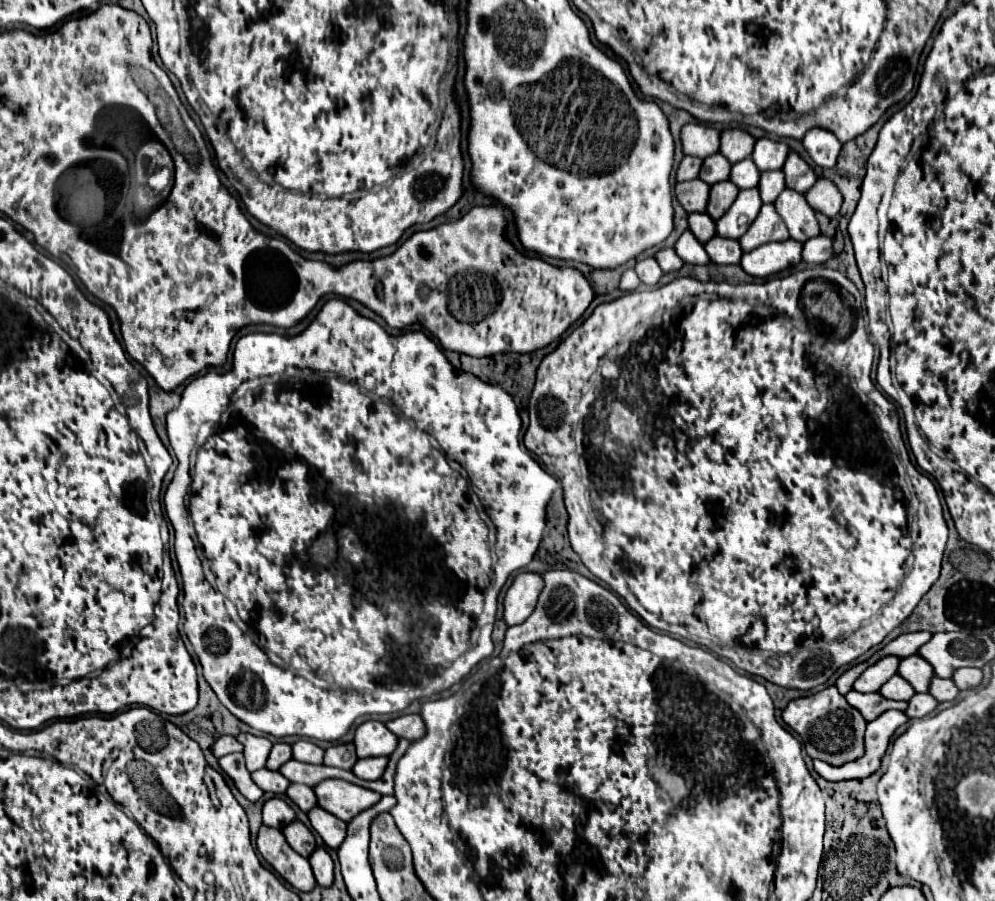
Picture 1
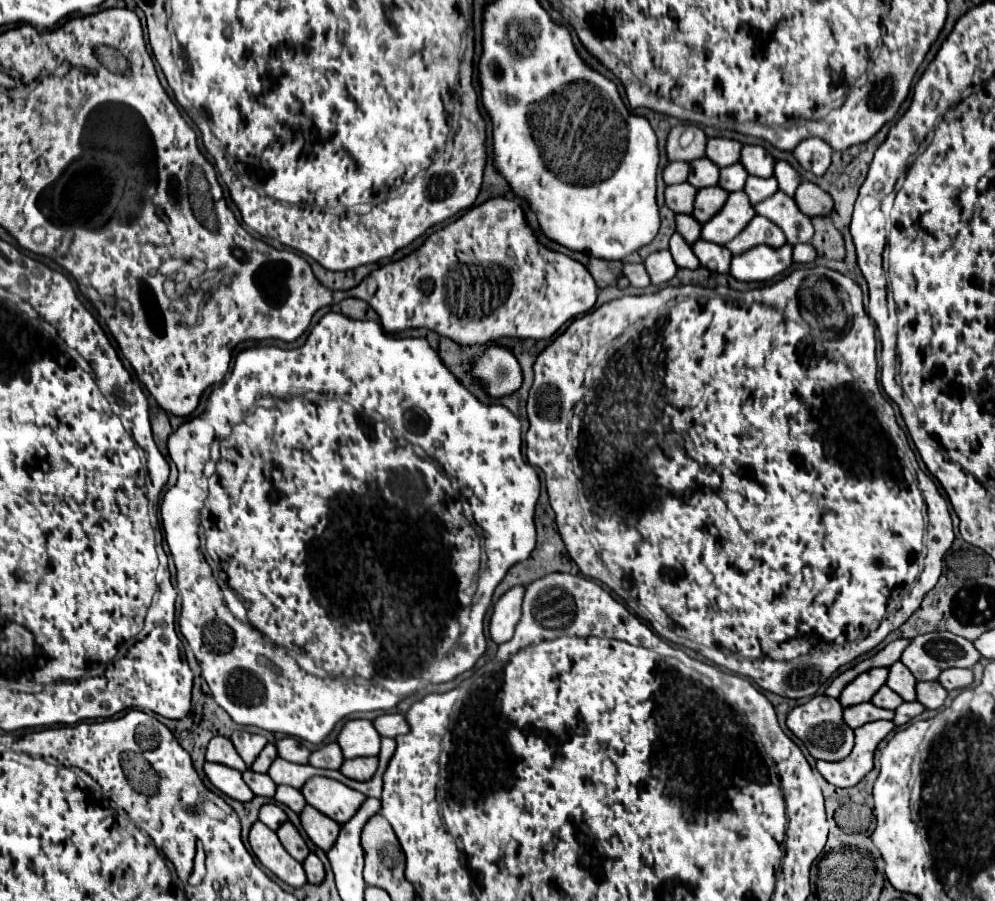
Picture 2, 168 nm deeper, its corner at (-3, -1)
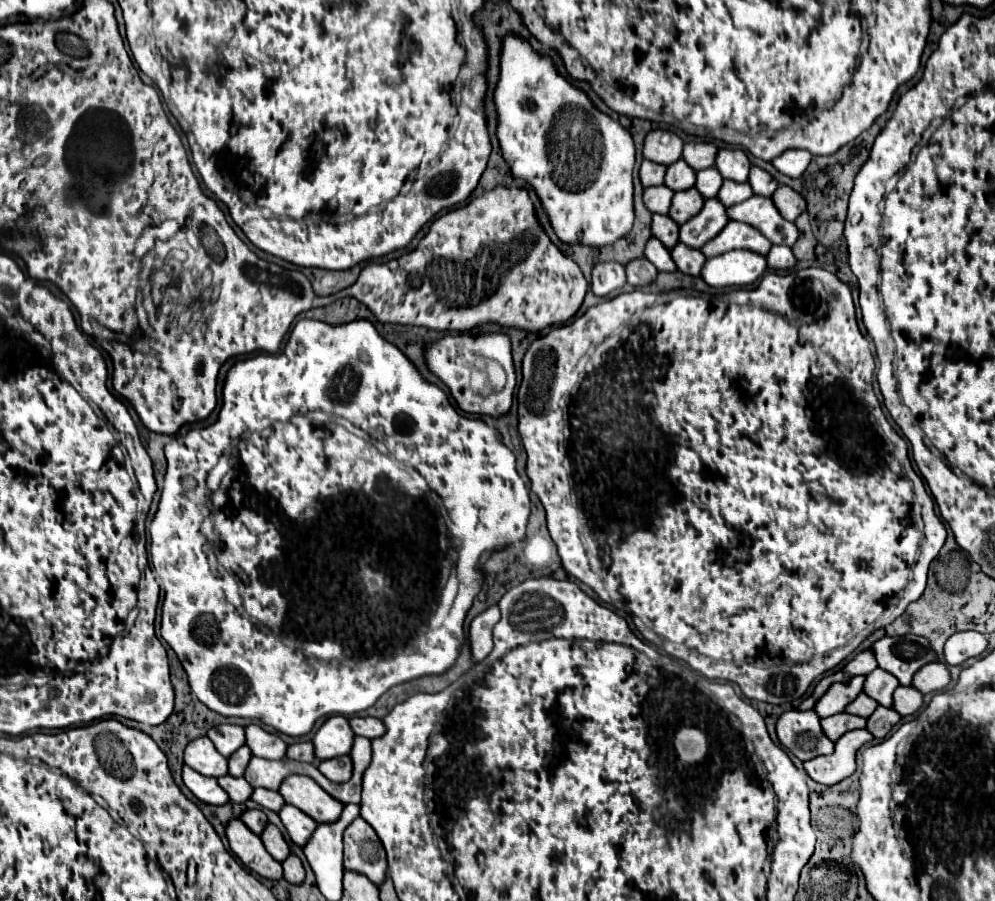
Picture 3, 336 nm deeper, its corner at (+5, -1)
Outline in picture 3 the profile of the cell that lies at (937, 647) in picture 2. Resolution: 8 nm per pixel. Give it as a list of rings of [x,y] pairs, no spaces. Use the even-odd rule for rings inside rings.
[[[916,635],[884,637],[872,645],[872,653],[876,653],[878,667],[892,673],[900,685],[910,685],[912,675],[922,665],[936,661],[930,643]]]

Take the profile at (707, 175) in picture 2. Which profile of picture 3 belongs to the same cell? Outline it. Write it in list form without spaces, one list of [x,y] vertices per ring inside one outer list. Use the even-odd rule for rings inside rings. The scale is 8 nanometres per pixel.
[[[684,159],[668,165],[666,175],[664,175],[664,185],[668,185],[668,189],[684,191],[684,189],[694,187],[694,183],[696,183],[696,171],[690,169]]]

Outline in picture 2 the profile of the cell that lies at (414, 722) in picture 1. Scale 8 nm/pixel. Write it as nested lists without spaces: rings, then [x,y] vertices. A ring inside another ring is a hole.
[[[388,713],[374,719],[374,727],[382,737],[398,737],[408,733],[408,721],[404,721],[402,713]]]

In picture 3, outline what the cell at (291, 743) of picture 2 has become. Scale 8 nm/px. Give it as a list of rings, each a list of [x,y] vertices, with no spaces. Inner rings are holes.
[[[258,725],[244,727],[244,735],[246,735],[246,745],[256,757],[264,757],[264,759],[284,759],[286,757],[288,745],[278,735],[268,733]]]

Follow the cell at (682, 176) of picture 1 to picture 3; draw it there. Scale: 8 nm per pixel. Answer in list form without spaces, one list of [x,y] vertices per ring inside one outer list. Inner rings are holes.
[[[644,159],[642,165],[640,165],[640,173],[638,173],[640,183],[662,183],[664,171],[666,171],[664,165],[656,165],[656,163]]]

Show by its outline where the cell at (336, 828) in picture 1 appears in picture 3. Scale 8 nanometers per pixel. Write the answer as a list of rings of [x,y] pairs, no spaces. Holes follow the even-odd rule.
[[[282,805],[282,809],[278,811],[278,817],[282,819],[290,839],[296,843],[296,845],[304,845],[310,835],[314,833],[316,829],[316,821],[310,819],[306,813],[302,813],[300,809],[292,807],[292,805]]]

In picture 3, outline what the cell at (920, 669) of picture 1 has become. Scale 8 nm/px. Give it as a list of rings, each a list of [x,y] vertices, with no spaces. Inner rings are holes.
[[[874,669],[870,677],[864,681],[864,693],[878,701],[882,707],[892,707],[892,693],[900,683],[896,681],[894,675],[886,673],[884,669]]]

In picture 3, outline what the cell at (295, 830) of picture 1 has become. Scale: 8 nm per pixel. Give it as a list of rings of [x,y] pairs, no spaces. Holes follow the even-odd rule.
[[[268,823],[266,829],[262,831],[260,839],[262,839],[266,851],[268,851],[276,861],[284,861],[284,859],[290,855],[290,847],[288,847],[288,843],[284,841],[284,837],[282,837],[282,833],[280,833],[280,829],[278,829],[276,825]]]

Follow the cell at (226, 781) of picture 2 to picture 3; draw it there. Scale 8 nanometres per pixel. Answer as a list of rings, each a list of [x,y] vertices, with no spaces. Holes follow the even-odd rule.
[[[188,765],[182,767],[182,781],[192,791],[192,795],[196,799],[200,799],[200,801],[204,801],[208,805],[224,805],[224,803],[228,803],[228,795],[220,789],[216,779],[204,777],[204,775],[196,773],[194,769],[190,769]]]

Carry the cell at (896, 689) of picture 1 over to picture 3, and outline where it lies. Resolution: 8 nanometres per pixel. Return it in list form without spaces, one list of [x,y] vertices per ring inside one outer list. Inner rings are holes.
[[[860,693],[846,709],[844,709],[844,713],[850,713],[850,715],[858,715],[858,717],[870,717],[870,713],[874,711],[878,707],[878,703],[876,701],[872,701],[868,695],[864,695],[864,693]]]

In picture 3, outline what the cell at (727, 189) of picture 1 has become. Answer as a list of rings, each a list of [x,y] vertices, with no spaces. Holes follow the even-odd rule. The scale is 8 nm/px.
[[[694,187],[686,191],[676,191],[672,197],[672,209],[668,211],[668,217],[672,217],[672,221],[682,225],[690,217],[694,217],[702,209],[702,205],[704,205],[704,199]]]

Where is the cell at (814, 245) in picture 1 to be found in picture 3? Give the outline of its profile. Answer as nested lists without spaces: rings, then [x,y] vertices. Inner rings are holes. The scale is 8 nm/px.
[[[772,245],[766,257],[768,257],[768,267],[776,271],[788,271],[796,265],[796,257],[792,255],[792,249],[786,245]]]

